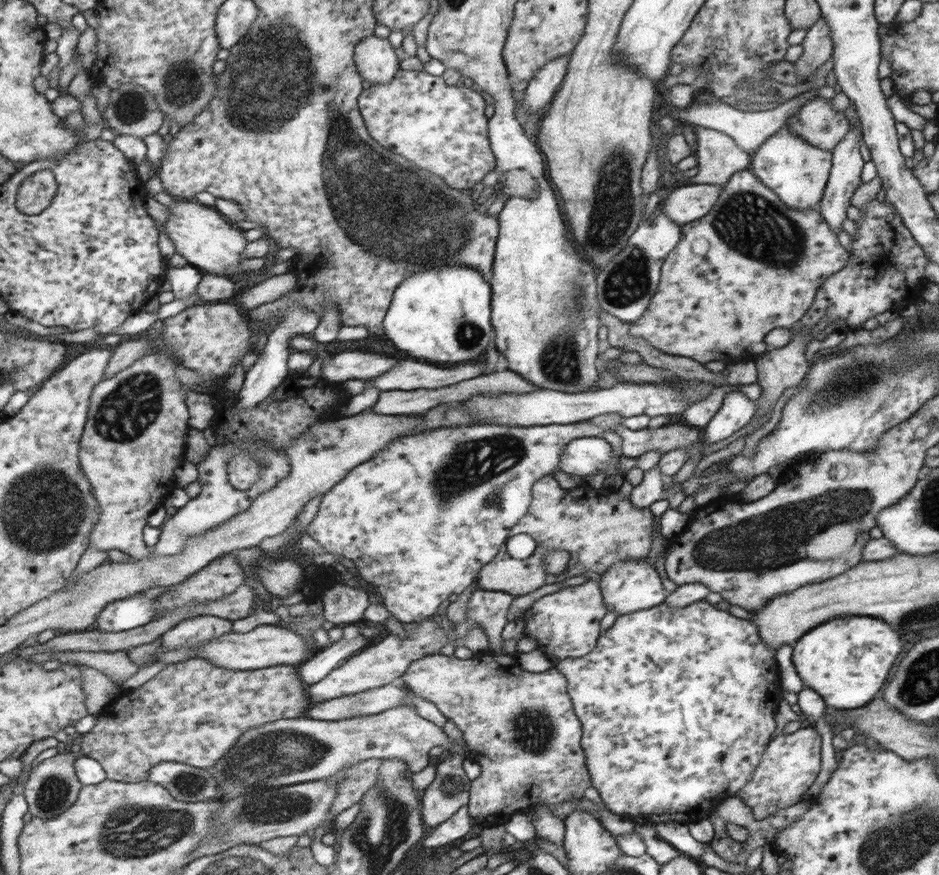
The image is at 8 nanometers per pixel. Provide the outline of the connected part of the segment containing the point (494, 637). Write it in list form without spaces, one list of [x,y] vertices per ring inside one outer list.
[[[479,588],[470,595],[470,599],[468,599],[468,607],[466,608],[467,616],[478,621],[479,626],[484,628],[487,641],[489,642],[486,650],[487,652],[493,654],[507,654],[502,647],[504,646],[502,630],[509,624],[508,619],[506,619],[506,616],[508,616],[508,609],[512,602],[518,597],[518,595],[515,595],[512,592],[481,590]]]

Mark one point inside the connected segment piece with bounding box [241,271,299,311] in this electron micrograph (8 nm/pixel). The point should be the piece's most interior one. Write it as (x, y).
(274, 288)

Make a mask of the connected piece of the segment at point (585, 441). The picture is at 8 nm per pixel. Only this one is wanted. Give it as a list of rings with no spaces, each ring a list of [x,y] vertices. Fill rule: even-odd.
[[[602,436],[575,438],[561,454],[558,470],[585,477],[605,470],[610,483],[617,483],[625,474],[618,465],[618,459],[614,448]]]

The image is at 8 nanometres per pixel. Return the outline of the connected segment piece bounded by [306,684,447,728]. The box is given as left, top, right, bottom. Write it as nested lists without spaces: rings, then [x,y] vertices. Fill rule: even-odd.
[[[390,684],[349,696],[339,697],[320,705],[314,705],[308,714],[306,714],[306,717],[315,718],[316,720],[346,720],[358,716],[382,713],[386,710],[400,707],[400,705],[410,705],[410,707],[414,707],[416,713],[418,713],[422,718],[426,718],[430,722],[436,723],[439,727],[443,728],[443,724],[446,722],[447,718],[432,702],[420,698],[419,695],[416,696],[416,693],[413,693],[413,691],[408,692],[402,687],[398,688]]]

